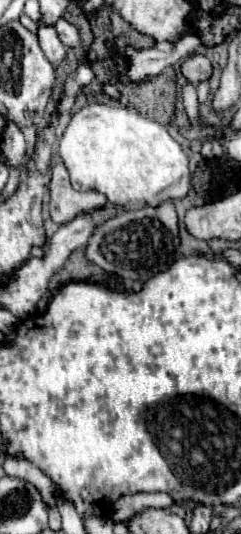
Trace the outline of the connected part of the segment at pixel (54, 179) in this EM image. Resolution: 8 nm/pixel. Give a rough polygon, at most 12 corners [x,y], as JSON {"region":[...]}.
{"region":[[66,165],[52,167],[50,215],[58,225],[82,213],[104,209],[96,191],[72,189]]}

